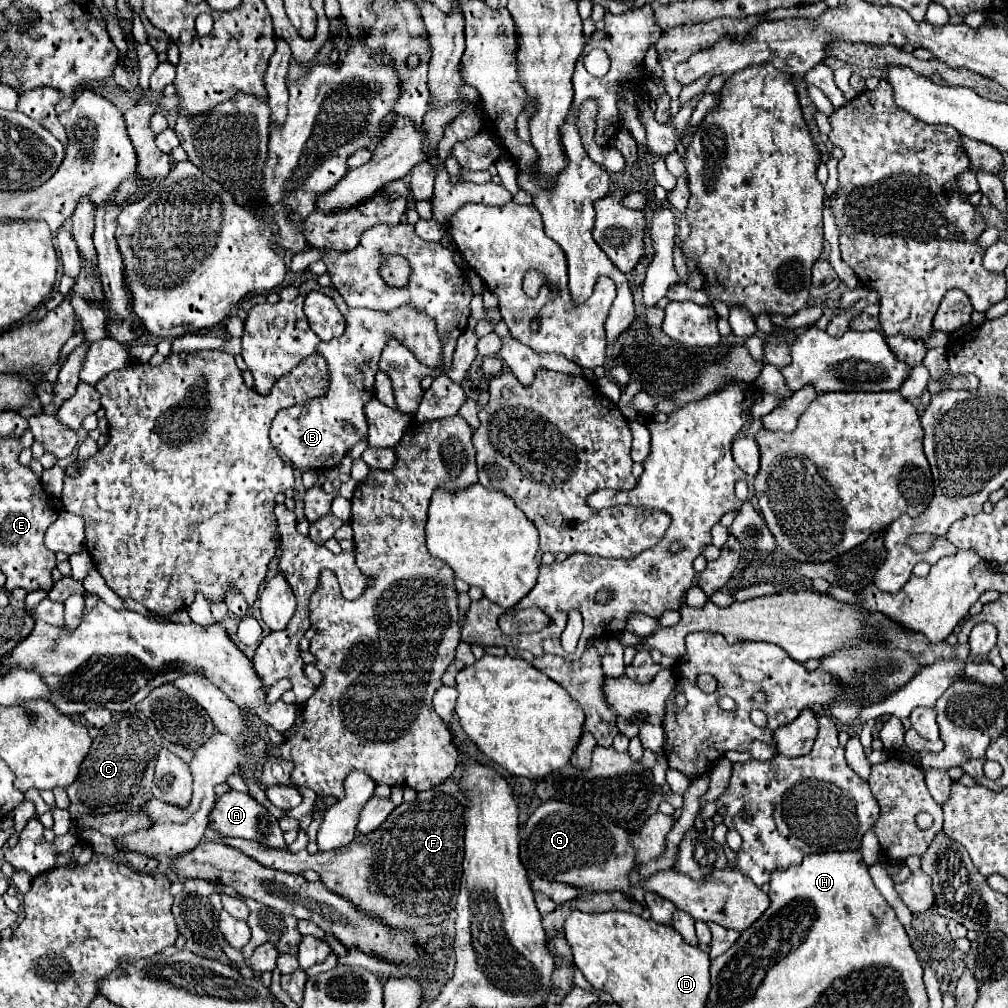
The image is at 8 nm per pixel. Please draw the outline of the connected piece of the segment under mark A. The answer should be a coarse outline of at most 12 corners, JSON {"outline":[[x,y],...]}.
{"outline":[[247,792],[217,796],[209,830],[287,848],[277,820]]}

